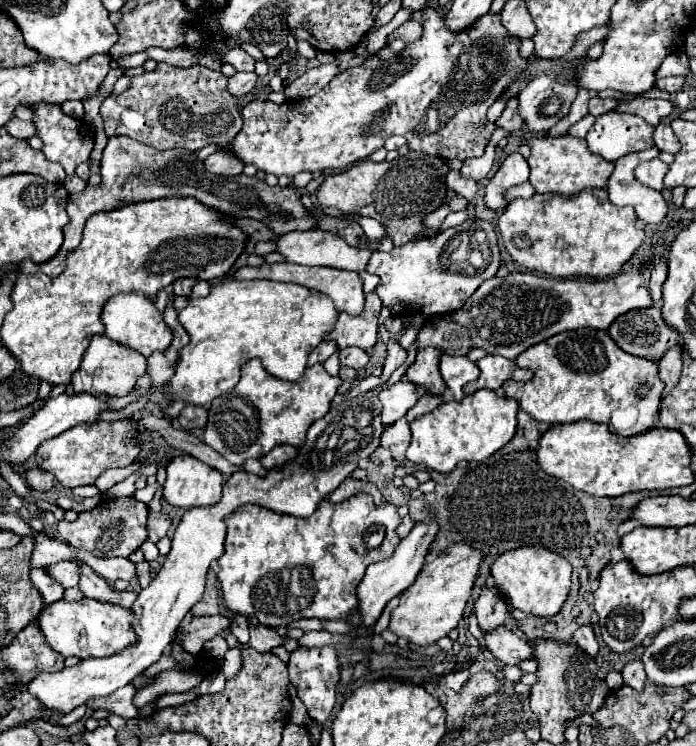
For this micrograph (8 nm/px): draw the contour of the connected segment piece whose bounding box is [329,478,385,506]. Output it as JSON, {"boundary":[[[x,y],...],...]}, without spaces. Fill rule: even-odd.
{"boundary":[[[347,478],[343,484],[339,484],[339,488],[337,488],[337,490],[333,490],[333,492],[329,494],[329,500],[331,500],[331,502],[343,502],[343,500],[347,500],[349,496],[359,494],[359,492],[371,494],[377,506],[381,506],[381,504],[385,502],[385,500],[383,500],[383,496],[381,496],[381,492],[377,490],[377,486],[375,486],[375,484],[365,482],[365,480],[355,480],[355,478]]]}

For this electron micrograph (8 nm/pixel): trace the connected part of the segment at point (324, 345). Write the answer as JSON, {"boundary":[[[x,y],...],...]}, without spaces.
{"boundary":[[[323,340],[313,352],[311,352],[311,356],[309,356],[309,366],[313,366],[313,364],[319,364],[319,362],[325,362],[333,352],[337,350],[337,344],[333,342],[333,340]]]}

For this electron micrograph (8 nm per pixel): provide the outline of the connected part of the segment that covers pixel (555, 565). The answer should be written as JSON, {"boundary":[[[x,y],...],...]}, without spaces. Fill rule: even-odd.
{"boundary":[[[523,546],[501,554],[491,566],[491,576],[511,608],[539,618],[555,616],[563,608],[571,590],[571,564],[563,556],[537,546]]]}

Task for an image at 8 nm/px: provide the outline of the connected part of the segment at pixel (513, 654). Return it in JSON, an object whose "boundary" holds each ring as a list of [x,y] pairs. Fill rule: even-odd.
{"boundary":[[[505,626],[497,628],[495,632],[485,632],[487,648],[493,656],[503,660],[507,666],[519,666],[523,660],[533,660],[533,646],[527,642],[525,636],[507,630]]]}

